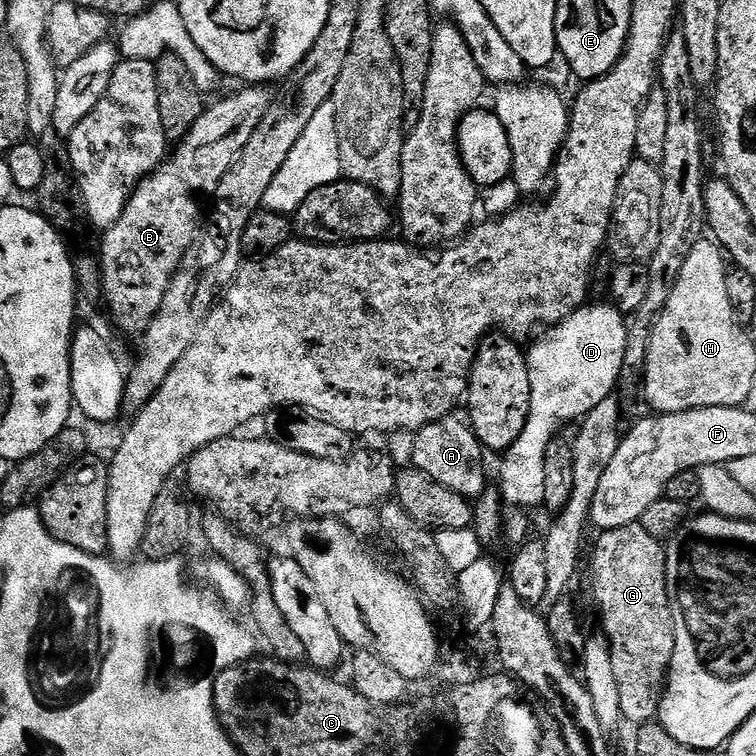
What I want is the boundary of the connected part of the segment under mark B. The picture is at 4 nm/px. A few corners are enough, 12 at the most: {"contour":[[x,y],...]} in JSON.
{"contour":[[209,103],[98,247],[103,303],[142,334],[272,105]]}

